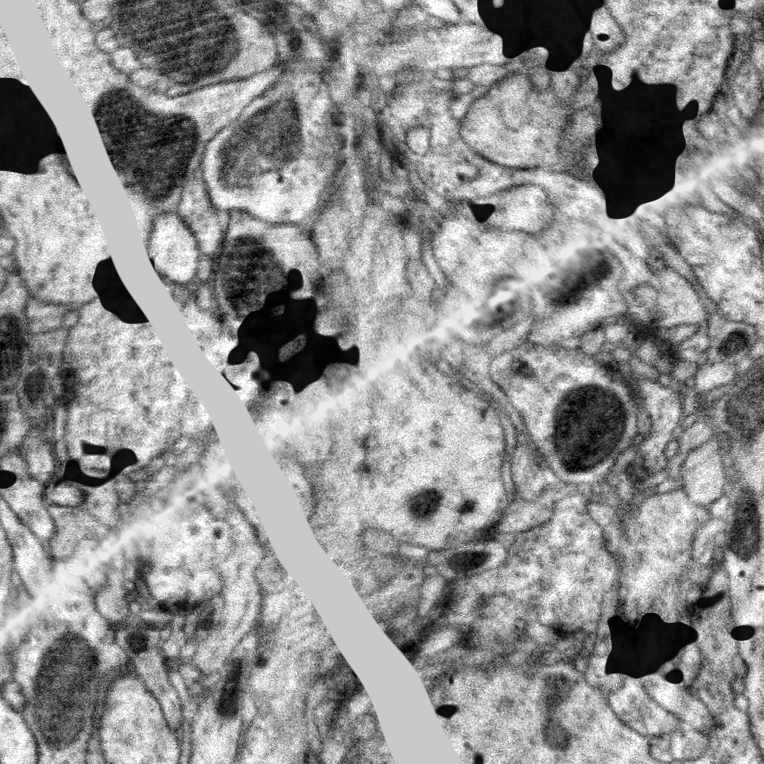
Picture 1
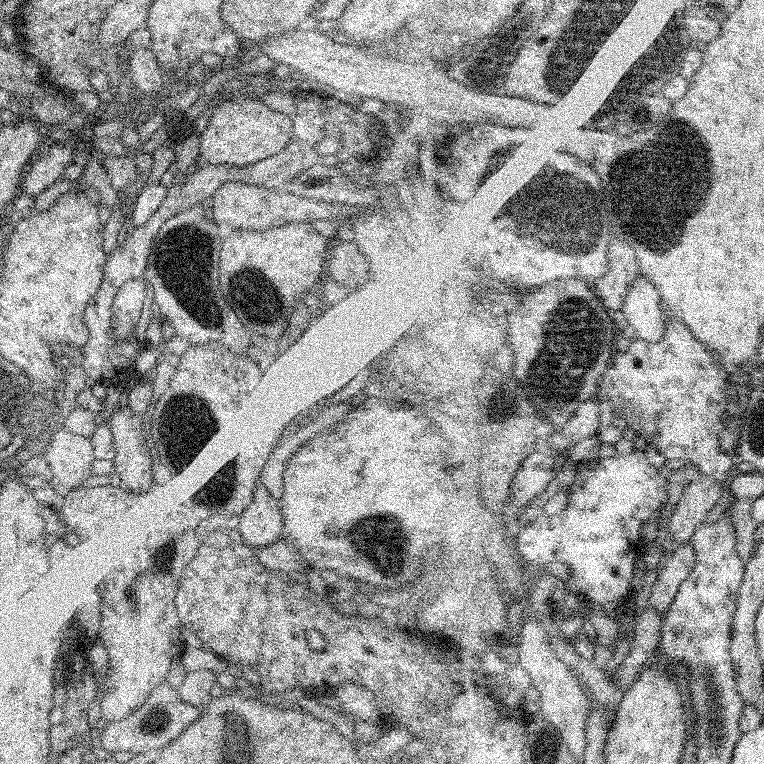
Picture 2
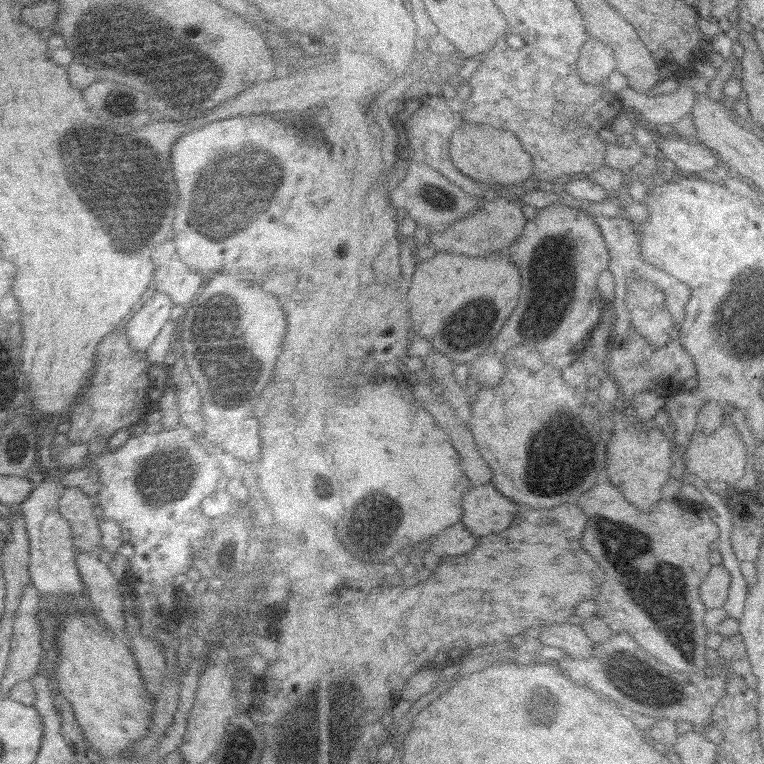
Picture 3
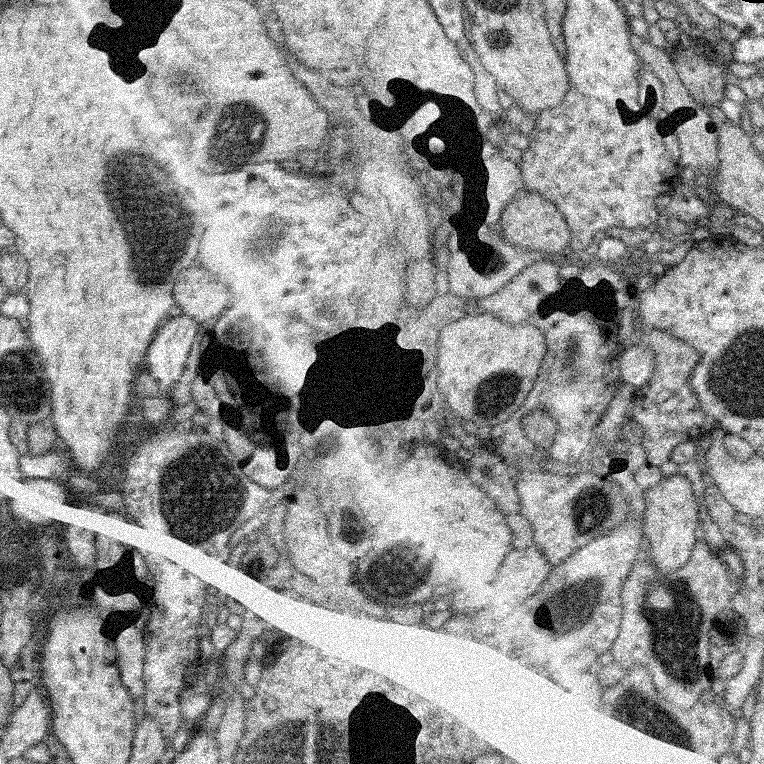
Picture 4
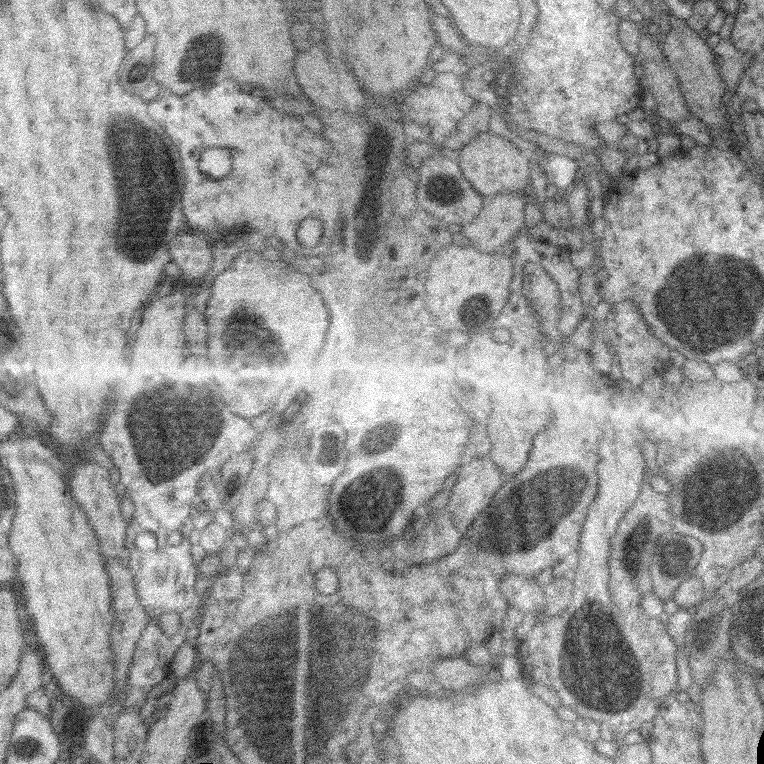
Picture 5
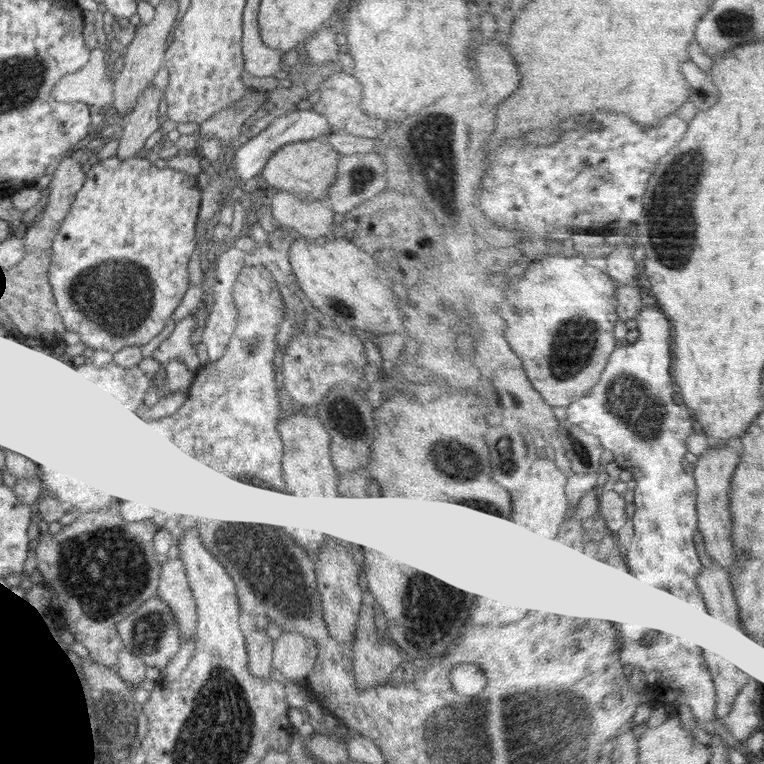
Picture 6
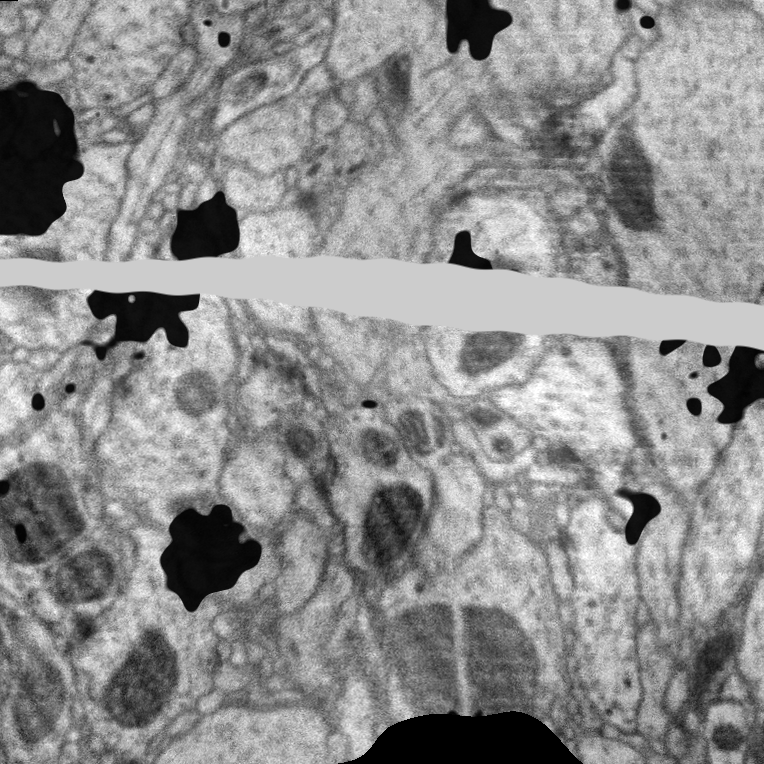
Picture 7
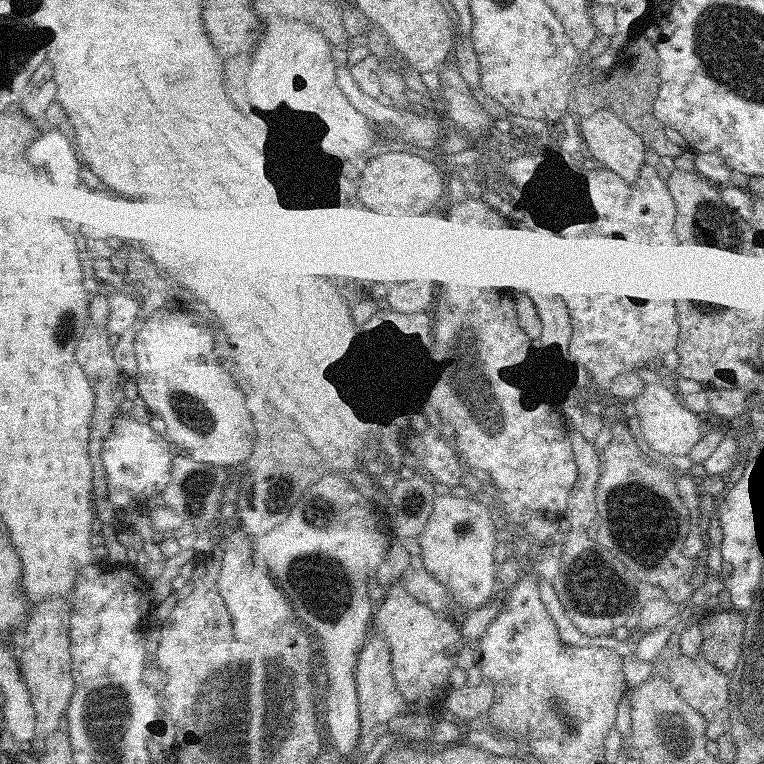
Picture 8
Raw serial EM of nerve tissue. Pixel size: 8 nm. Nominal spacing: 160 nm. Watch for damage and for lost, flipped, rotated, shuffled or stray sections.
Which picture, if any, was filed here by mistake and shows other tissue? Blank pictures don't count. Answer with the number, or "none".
none

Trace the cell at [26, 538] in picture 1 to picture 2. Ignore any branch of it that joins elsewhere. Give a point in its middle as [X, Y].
[761, 570]

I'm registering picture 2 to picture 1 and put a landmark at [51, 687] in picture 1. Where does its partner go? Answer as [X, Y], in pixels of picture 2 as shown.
[719, 702]

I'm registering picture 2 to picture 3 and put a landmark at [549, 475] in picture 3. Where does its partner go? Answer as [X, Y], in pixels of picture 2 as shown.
[220, 487]

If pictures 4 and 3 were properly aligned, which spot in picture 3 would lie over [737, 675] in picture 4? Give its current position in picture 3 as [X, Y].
[729, 620]

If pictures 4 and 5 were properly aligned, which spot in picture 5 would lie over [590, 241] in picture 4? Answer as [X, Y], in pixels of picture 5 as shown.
[555, 168]

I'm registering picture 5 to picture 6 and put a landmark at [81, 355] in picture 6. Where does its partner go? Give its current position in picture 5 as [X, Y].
[745, 358]

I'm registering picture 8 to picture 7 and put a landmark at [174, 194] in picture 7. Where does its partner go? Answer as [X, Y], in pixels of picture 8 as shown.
[494, 216]

